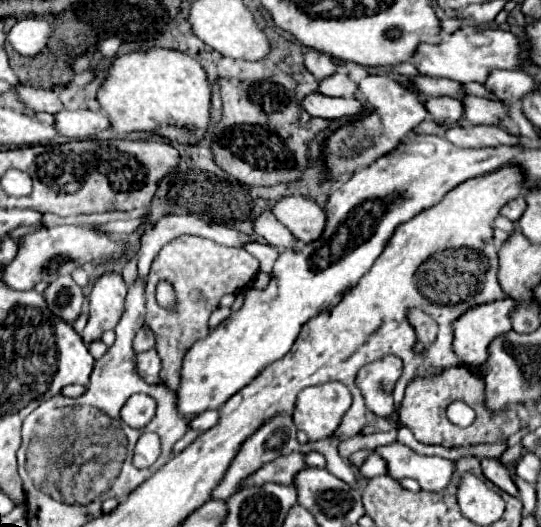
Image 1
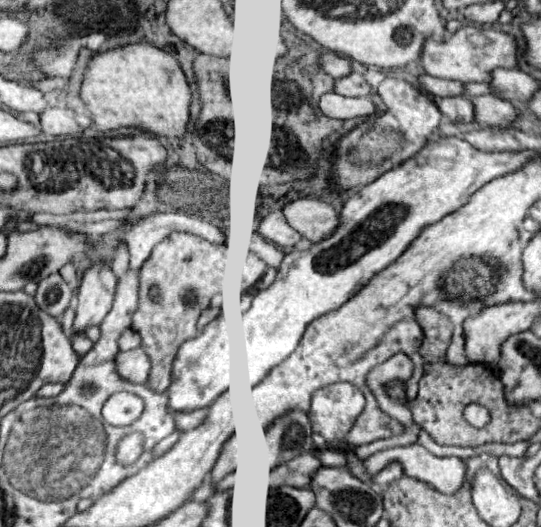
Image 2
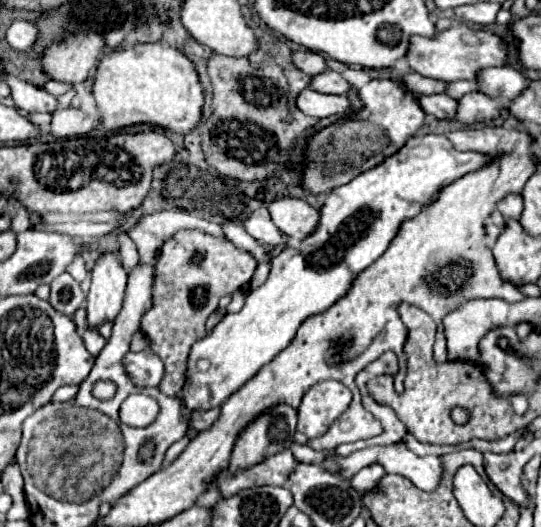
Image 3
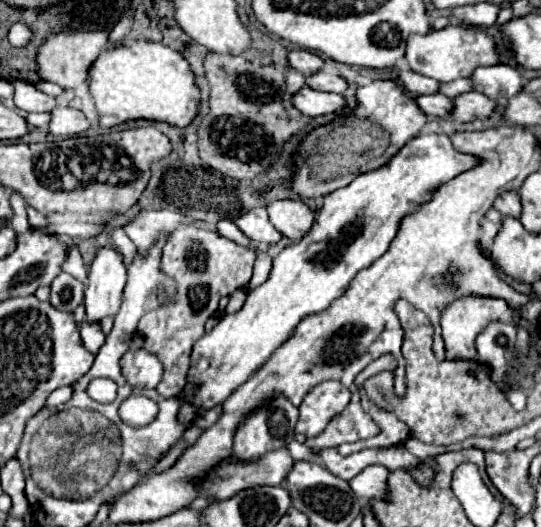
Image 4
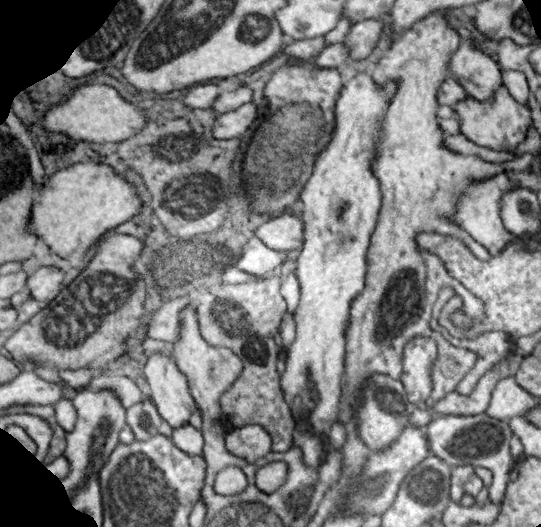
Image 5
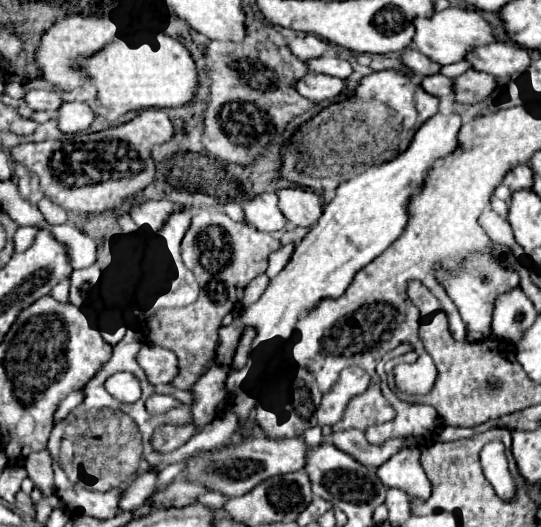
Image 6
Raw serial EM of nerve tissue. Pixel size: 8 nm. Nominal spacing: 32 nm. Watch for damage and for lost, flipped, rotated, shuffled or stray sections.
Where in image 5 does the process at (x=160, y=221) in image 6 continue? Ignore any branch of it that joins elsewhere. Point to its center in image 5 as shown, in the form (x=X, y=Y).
(x=166, y=326)

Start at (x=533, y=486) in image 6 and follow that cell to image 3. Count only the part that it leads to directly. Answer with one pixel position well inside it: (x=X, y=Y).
(x=505, y=471)

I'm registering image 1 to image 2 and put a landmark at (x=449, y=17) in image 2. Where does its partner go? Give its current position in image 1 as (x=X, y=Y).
(x=443, y=16)

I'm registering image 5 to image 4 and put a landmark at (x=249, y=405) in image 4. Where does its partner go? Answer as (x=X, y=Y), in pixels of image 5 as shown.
(x=359, y=407)

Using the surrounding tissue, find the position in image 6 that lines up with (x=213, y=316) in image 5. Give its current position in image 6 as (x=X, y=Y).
(x=200, y=238)

